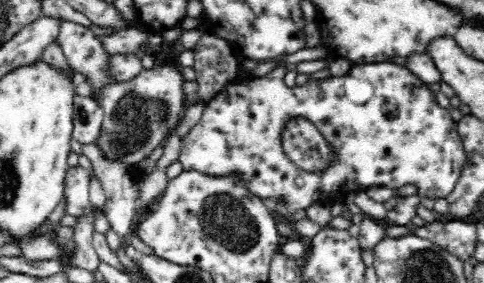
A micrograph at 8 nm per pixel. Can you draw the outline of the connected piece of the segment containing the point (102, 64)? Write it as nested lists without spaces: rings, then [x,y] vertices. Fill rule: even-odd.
[[[56,17],[55,19],[59,19],[59,32],[56,33],[56,41],[65,55],[65,60],[71,70],[84,74],[86,81],[93,89],[93,96],[100,101],[106,88],[113,84],[119,84],[119,78],[113,73],[113,55],[106,51],[103,41],[87,25],[67,20],[66,17]]]

